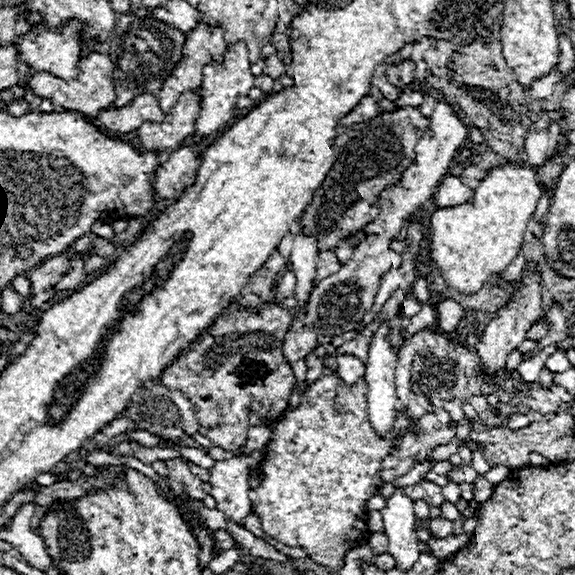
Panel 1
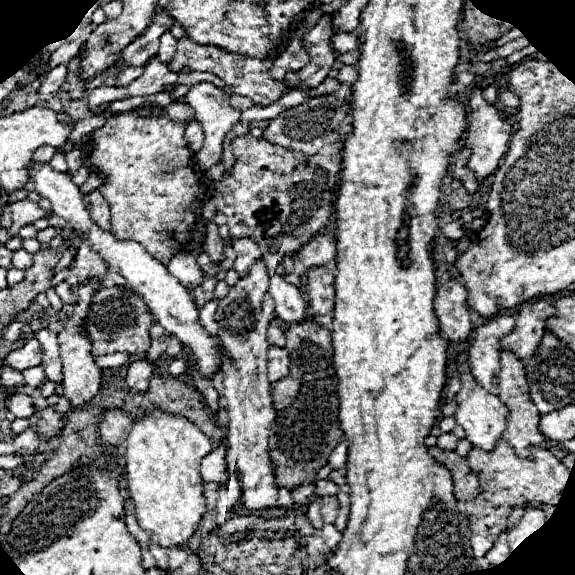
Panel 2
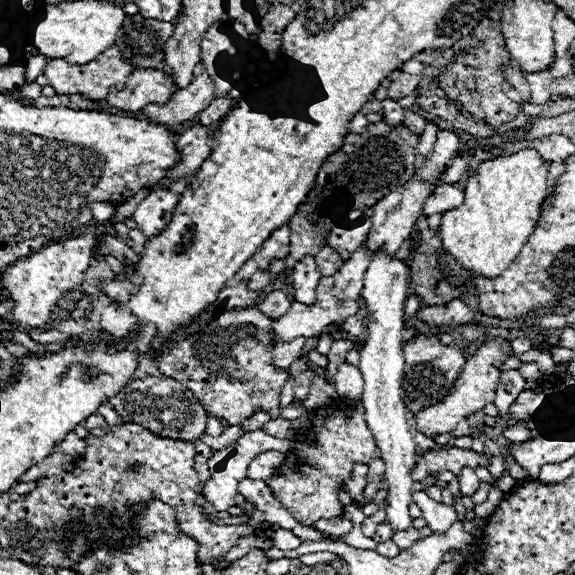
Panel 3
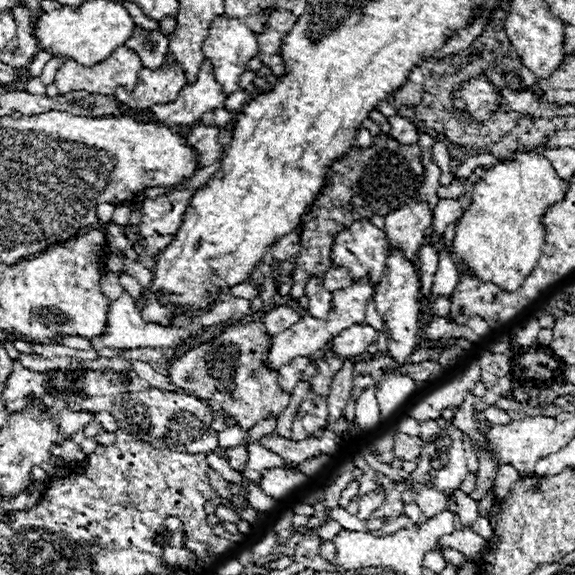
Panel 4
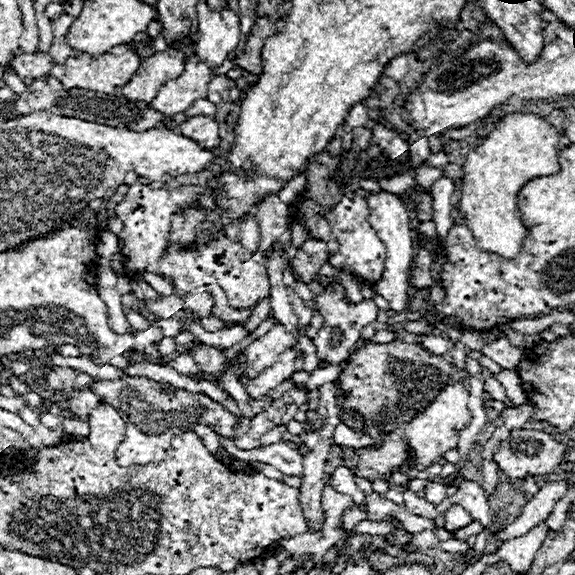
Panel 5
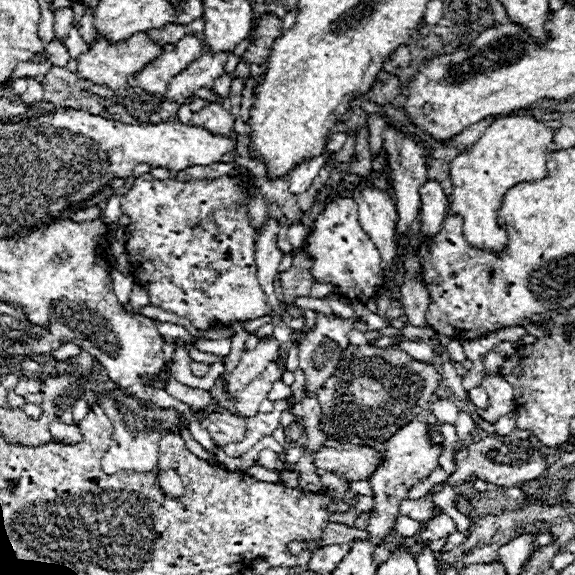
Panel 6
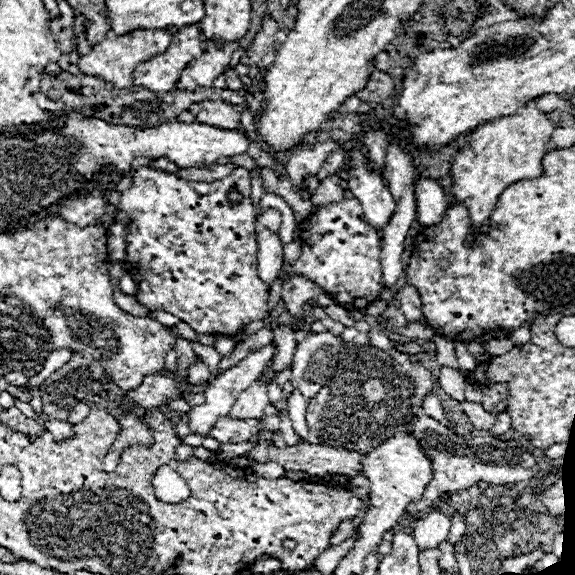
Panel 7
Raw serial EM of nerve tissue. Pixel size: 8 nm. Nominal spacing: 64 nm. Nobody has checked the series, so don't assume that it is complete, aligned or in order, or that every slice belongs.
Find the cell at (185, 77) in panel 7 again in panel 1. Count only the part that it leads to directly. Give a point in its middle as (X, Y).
(153, 137)

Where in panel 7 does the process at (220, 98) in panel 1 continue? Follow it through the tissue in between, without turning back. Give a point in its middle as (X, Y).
(228, 11)

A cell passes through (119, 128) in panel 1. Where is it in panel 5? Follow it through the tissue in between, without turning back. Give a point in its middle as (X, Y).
(144, 86)

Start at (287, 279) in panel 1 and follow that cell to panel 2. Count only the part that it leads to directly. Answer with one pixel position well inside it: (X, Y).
(319, 250)

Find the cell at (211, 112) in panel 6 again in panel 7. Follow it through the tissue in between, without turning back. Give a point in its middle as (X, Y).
(216, 113)

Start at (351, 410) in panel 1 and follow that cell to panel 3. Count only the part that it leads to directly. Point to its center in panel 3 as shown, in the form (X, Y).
(308, 483)

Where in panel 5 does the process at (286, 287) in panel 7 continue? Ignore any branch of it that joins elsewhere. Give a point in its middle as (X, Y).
(311, 256)

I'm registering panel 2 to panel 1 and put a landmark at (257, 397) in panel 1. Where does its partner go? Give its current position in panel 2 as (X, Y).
(245, 196)

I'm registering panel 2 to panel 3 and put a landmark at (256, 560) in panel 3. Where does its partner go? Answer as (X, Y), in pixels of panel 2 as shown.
(137, 65)

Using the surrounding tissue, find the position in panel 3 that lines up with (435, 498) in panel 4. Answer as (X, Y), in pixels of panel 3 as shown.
(448, 515)

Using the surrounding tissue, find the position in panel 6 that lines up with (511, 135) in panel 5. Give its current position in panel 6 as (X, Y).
(502, 141)

